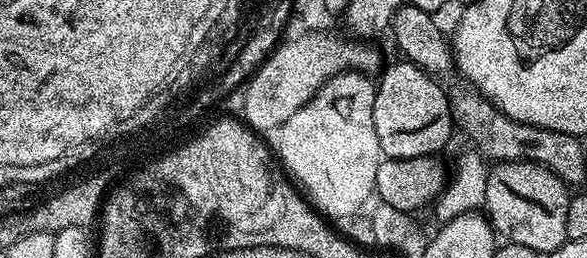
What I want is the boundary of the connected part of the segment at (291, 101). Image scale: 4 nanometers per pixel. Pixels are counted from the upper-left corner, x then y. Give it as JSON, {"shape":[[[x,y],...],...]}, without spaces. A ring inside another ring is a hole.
{"shape":[[[305,32],[300,38],[288,37],[280,41],[242,91],[242,117],[246,125],[256,132],[274,132],[333,76],[344,74],[346,70],[372,72],[371,70],[380,69],[379,54],[371,44],[363,40],[352,40],[350,37],[338,38],[331,33]]]}

